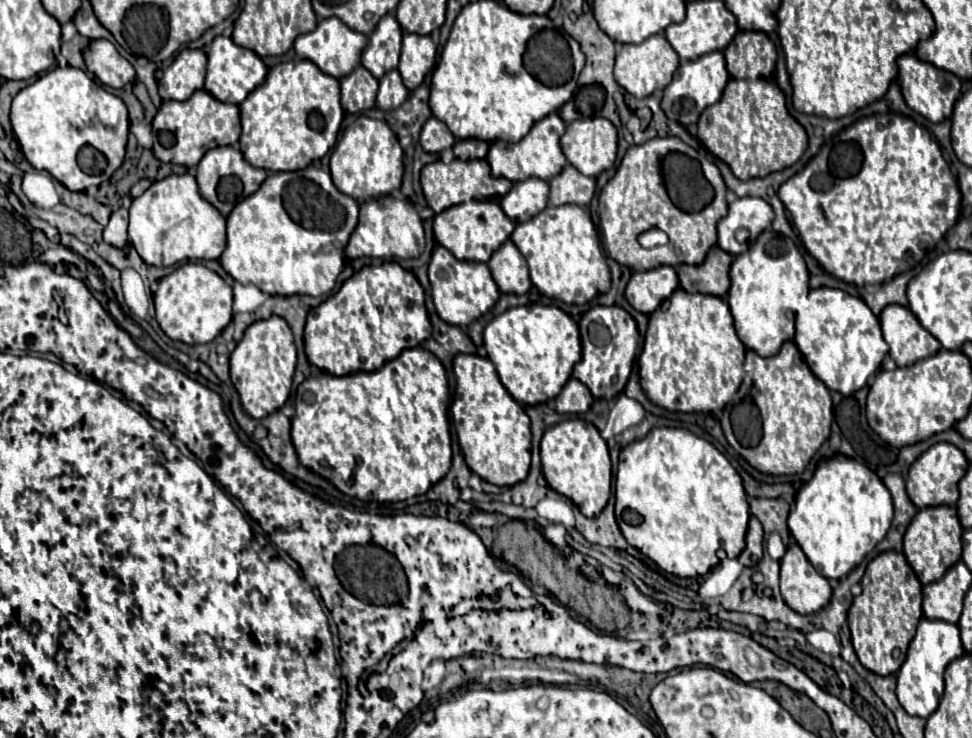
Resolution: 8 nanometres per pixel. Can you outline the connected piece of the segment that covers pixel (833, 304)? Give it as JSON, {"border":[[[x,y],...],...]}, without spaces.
{"border":[[[820,287],[810,291],[810,305],[796,313],[796,335],[794,343],[798,345],[804,361],[812,373],[826,383],[832,391],[850,395],[862,389],[870,375],[878,371],[882,359],[888,353],[888,345],[882,339],[878,317],[868,309],[868,305],[846,291]]]}

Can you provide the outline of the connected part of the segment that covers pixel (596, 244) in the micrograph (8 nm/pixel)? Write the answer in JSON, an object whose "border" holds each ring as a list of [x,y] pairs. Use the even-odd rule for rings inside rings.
{"border":[[[548,205],[536,217],[518,223],[512,231],[514,245],[526,257],[532,283],[548,297],[582,305],[610,289],[610,269],[590,213],[580,205]]]}

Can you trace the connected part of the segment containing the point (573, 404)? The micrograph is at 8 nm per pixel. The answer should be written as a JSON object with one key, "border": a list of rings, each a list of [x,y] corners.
{"border":[[[570,379],[564,389],[560,391],[560,395],[556,397],[556,411],[558,413],[586,413],[592,407],[592,393],[588,391],[588,387],[578,381],[578,379]]]}

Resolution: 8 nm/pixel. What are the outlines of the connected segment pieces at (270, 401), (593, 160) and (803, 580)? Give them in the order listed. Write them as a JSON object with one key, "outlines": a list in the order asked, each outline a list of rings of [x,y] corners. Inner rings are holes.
{"outlines":[[[[270,317],[254,321],[246,331],[242,341],[230,355],[230,377],[240,395],[242,407],[248,415],[264,419],[266,415],[280,409],[292,389],[292,377],[296,369],[296,345],[288,323],[282,317]]],[[[582,117],[566,127],[560,145],[570,165],[596,177],[616,159],[616,135],[616,127],[606,117]]],[[[790,543],[780,561],[779,587],[786,605],[800,615],[820,611],[832,597],[829,580],[812,567],[798,543]]]]}

